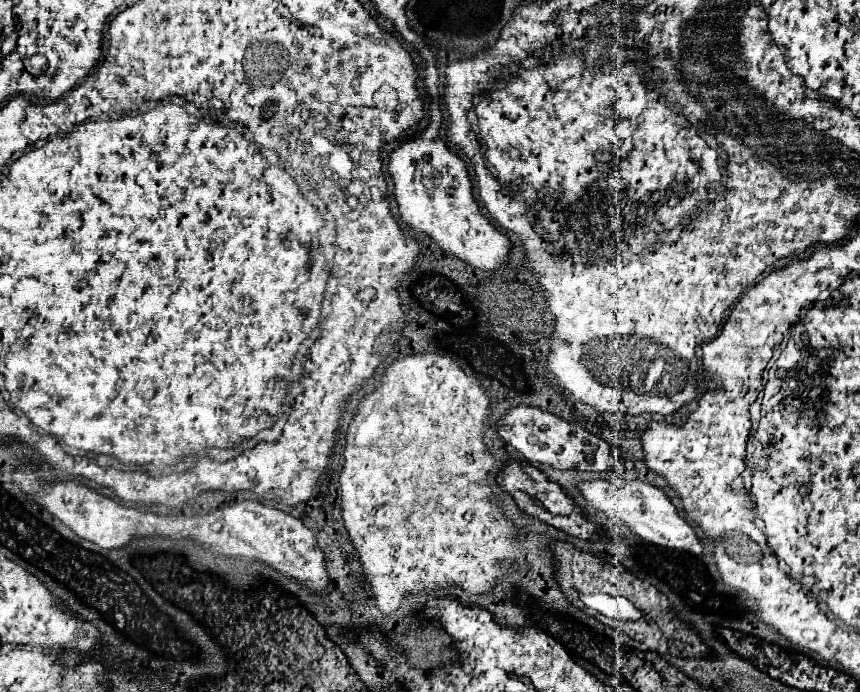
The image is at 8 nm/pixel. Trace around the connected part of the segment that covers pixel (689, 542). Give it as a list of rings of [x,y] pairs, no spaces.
[[[591,480],[591,482],[579,484],[579,490],[583,492],[589,506],[605,512],[613,520],[621,520],[633,532],[637,532],[643,540],[657,544],[657,546],[663,546],[663,548],[669,548],[669,550],[691,552],[697,558],[703,554],[703,544],[701,544],[699,536],[679,516],[677,508],[669,500],[669,496],[665,496],[663,490],[659,490],[647,482],[641,482],[641,480],[631,480],[631,482],[625,482],[625,480],[613,480],[613,482],[611,480]]]

